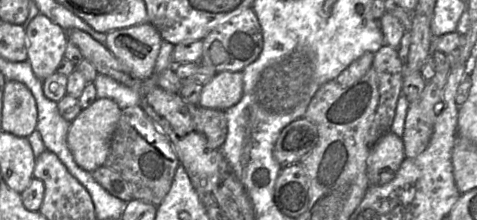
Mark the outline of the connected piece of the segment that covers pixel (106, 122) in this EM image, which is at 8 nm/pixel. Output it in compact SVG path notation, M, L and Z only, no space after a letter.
M96 99L70 123L67 134L67 145L76 164L87 172L93 172L105 165L113 133L117 127L121 109L111 99Z

